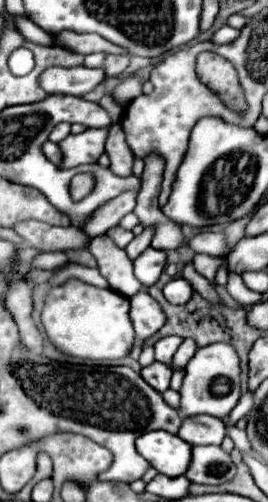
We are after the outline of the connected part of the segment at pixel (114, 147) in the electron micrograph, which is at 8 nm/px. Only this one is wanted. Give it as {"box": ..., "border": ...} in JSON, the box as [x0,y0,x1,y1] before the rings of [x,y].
{"box":[105,123,133,177],"border":[[[115,123],[109,127],[109,137],[105,151],[111,159],[111,171],[113,173],[123,173],[125,177],[133,175],[133,153],[129,151],[129,145],[125,143],[125,133],[121,131],[121,125]]]}

